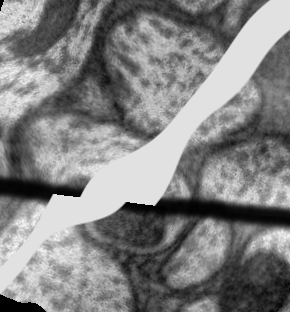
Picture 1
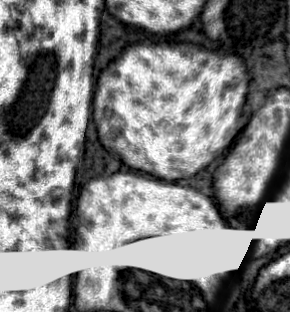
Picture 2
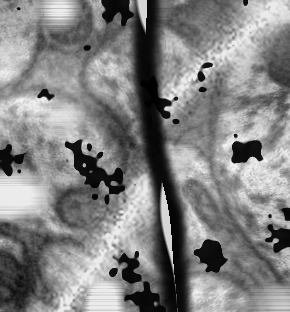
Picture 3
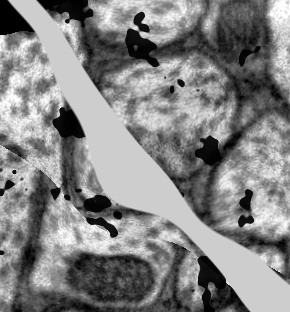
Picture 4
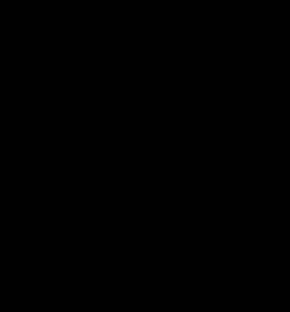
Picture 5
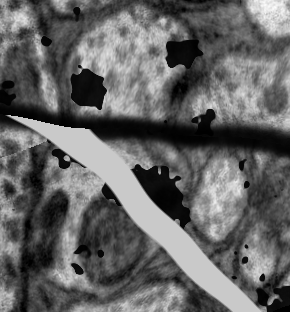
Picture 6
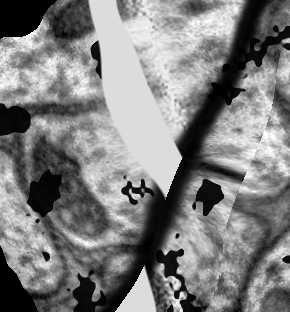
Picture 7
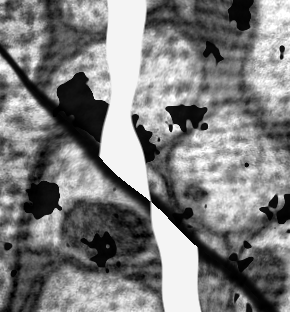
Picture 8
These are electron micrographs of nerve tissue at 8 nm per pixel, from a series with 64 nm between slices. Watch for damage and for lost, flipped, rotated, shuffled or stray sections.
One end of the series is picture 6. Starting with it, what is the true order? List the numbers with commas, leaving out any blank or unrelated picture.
6, 3, 1, 2, 8, 4, 7

